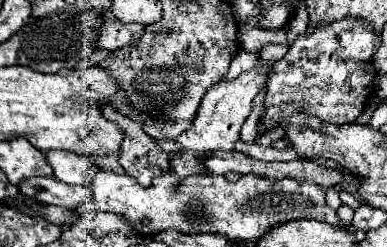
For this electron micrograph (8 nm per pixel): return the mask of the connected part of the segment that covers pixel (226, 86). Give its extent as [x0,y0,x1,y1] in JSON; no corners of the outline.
[170,62,272,178]

